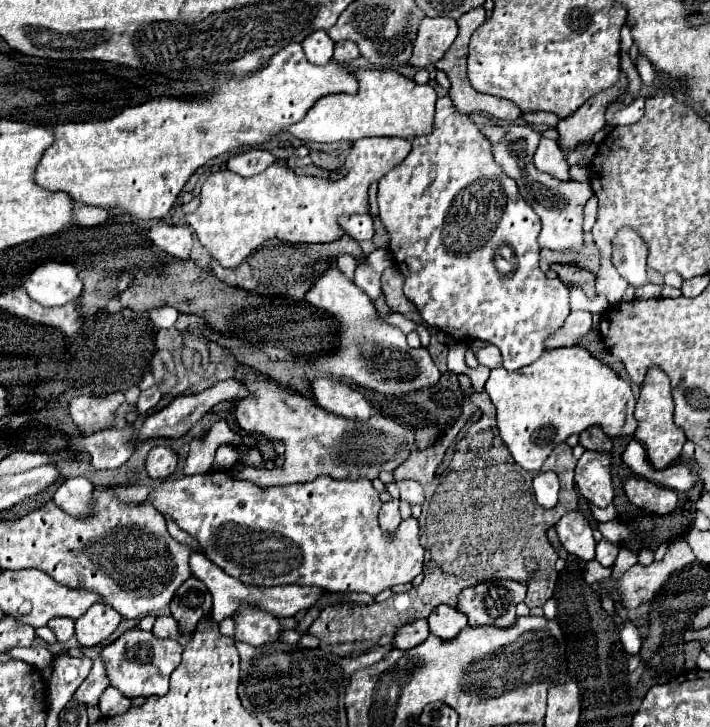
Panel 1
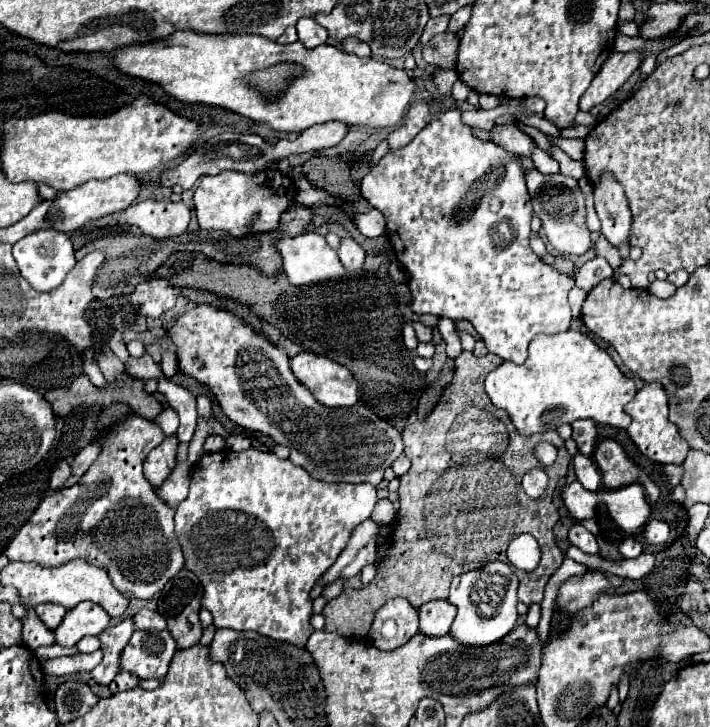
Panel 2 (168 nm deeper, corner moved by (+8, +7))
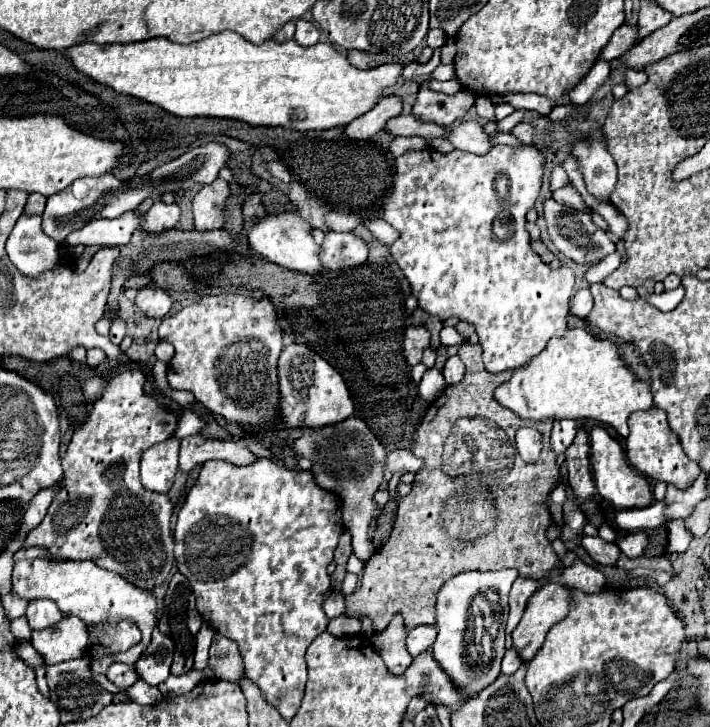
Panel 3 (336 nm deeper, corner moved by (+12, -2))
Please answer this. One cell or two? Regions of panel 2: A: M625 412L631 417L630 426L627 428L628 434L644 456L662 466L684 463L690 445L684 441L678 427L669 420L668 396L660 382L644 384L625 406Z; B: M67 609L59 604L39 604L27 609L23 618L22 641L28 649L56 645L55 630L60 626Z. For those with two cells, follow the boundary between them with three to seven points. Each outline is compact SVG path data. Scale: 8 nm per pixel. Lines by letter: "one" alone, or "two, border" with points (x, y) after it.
A: one
B: two, border (34, 609), (36, 616), (54, 631)

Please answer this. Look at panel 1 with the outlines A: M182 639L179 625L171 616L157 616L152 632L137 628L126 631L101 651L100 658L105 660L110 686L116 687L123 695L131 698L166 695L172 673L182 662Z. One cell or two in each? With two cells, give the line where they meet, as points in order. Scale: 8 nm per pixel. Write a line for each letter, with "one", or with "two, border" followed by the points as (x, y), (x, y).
A: two, border (150, 632), (158, 637), (174, 638), (181, 641)

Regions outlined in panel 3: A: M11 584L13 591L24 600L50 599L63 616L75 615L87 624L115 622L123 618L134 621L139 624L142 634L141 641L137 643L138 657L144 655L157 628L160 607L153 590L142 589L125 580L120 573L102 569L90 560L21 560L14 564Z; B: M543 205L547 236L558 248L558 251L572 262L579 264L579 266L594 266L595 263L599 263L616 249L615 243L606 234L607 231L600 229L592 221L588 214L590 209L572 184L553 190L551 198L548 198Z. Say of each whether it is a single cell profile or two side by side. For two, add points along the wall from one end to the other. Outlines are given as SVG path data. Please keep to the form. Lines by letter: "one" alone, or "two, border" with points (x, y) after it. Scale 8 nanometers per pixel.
A: one
B: two, border (551, 198), (577, 210), (582, 210), (587, 214)

